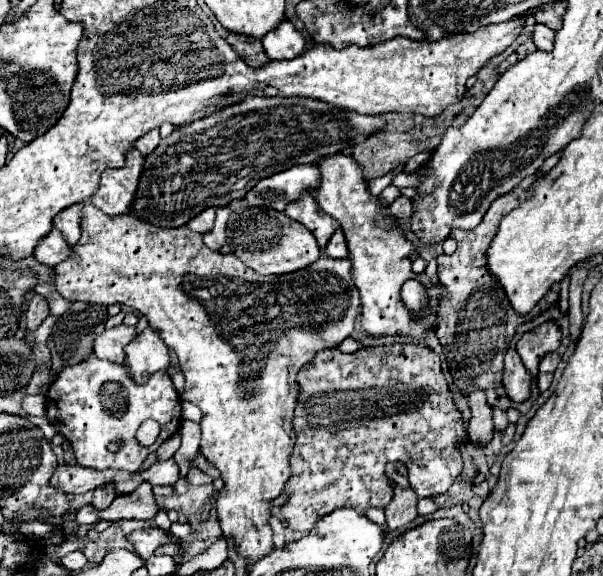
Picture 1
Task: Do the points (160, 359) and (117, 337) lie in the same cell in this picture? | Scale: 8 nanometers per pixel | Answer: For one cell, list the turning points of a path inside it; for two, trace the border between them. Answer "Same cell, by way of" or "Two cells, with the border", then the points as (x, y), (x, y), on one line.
Two cells, with the border (125, 365), (125, 347), (128, 346), (128, 344), (130, 344), (130, 342), (132, 342), (134, 338), (136, 338), (137, 334)

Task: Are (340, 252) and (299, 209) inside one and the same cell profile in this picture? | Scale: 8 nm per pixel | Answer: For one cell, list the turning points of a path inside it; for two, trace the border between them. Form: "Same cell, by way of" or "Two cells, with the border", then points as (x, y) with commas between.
Two cells, with the border (323, 249), (328, 245), (328, 242), (330, 241), (332, 234), (334, 234), (336, 230), (341, 229)

